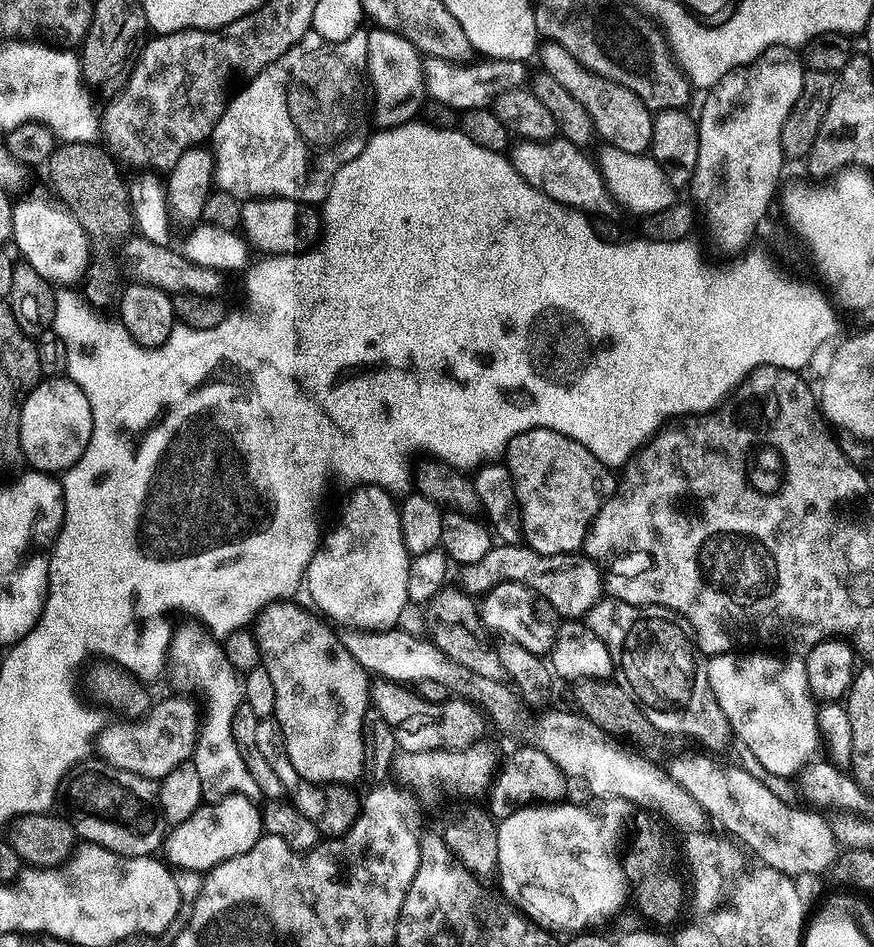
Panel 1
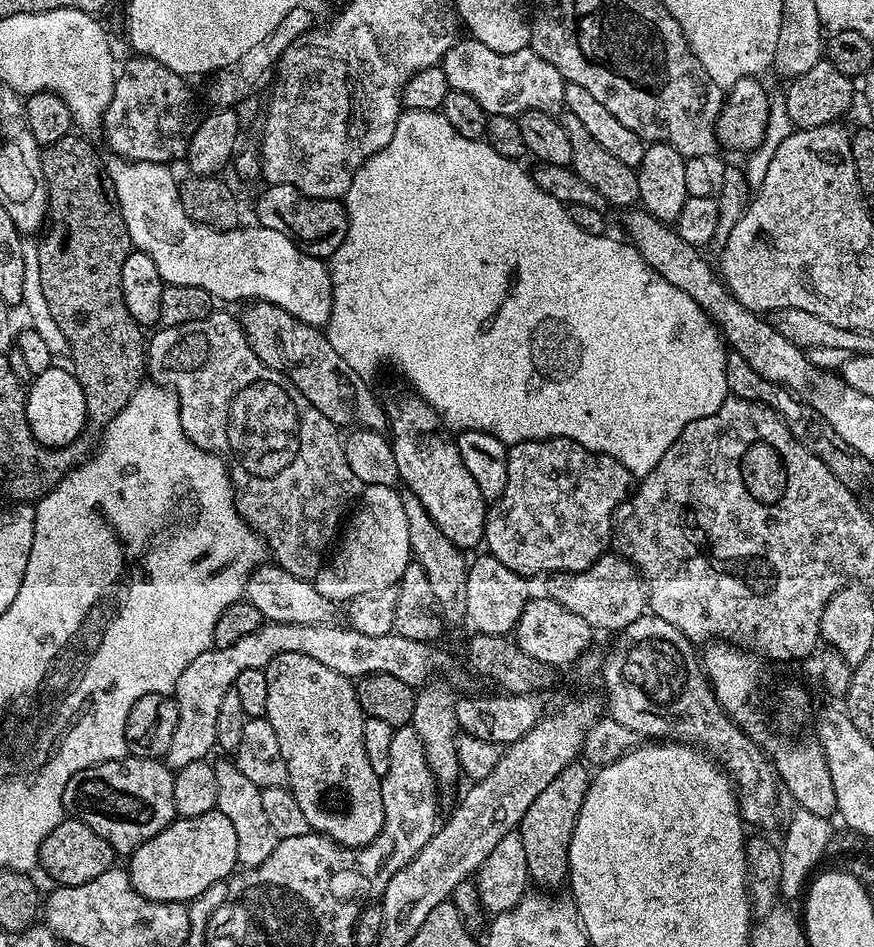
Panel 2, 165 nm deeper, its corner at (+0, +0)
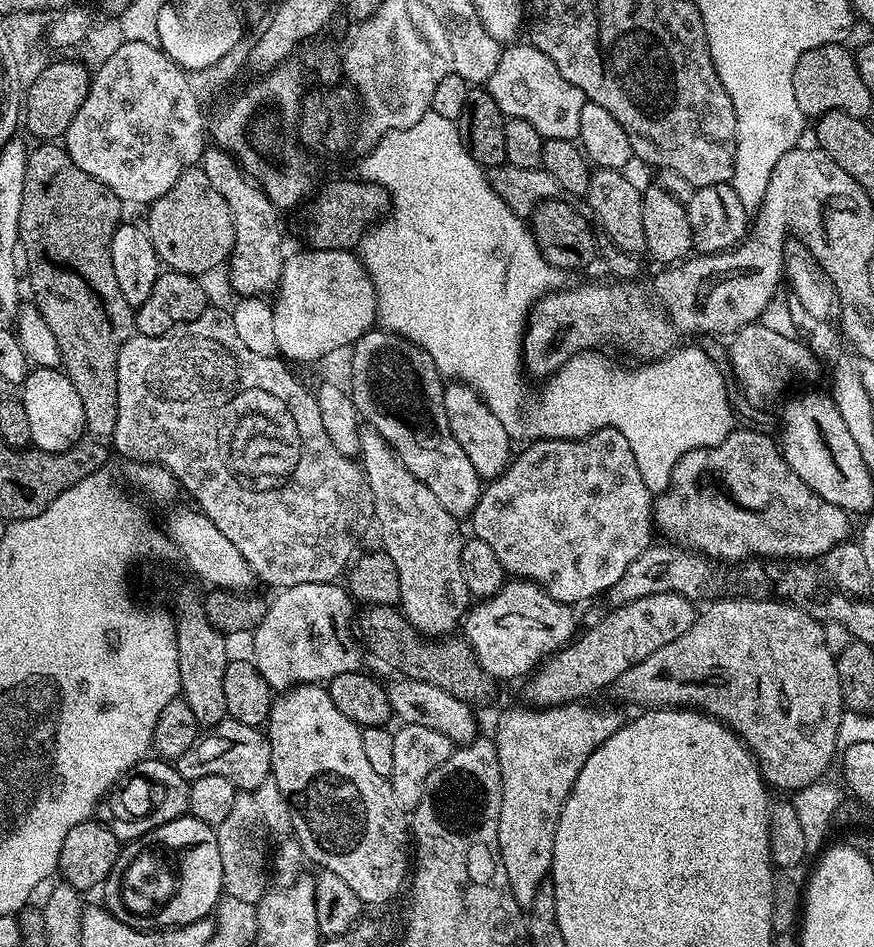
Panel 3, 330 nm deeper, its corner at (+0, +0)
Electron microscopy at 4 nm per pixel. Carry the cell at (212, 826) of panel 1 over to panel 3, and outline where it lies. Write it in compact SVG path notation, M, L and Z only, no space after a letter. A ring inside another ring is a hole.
M190 814L178 817L176 820L166 822L166 826L158 826L154 830L150 830L144 836L140 836L137 840L129 840L121 847L118 858L114 862L114 870L110 870L108 879L102 885L102 893L104 892L103 907L107 908L114 918L118 918L123 924L128 924L132 928L143 928L145 930L159 930L162 928L181 928L187 924L193 924L199 920L211 917L214 909L220 902L220 897L224 892L224 883L222 882L222 858L218 855L218 838L216 837L216 829L211 828L206 822L202 822L198 818L194 818Z

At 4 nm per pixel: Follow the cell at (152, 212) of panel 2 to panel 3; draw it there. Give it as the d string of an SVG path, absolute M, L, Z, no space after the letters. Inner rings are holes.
M307 250L297 256L289 255L280 275L276 305L272 308L272 332L276 335L275 351L285 361L320 360L339 348L351 349L357 340L373 331L377 323L376 291L370 274L364 269L364 261L352 250Z

